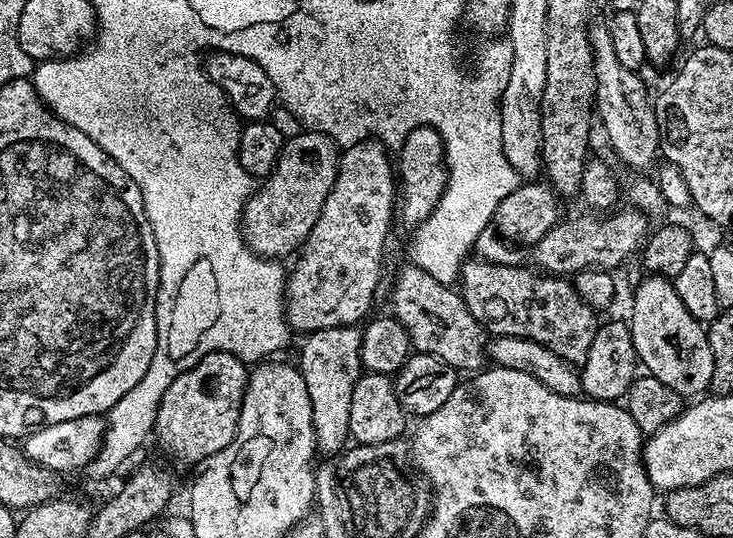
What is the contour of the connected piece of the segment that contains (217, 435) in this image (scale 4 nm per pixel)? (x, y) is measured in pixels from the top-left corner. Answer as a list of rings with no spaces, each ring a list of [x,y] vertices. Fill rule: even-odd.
[[[229,352],[206,354],[190,370],[178,374],[174,382],[170,382],[170,390],[162,394],[162,402],[158,406],[154,440],[160,443],[160,448],[168,456],[181,460],[184,464],[196,464],[207,461],[208,457],[218,454],[226,446],[232,444],[238,430],[238,418],[242,410],[242,402],[248,385],[249,369],[245,361],[239,360]]]

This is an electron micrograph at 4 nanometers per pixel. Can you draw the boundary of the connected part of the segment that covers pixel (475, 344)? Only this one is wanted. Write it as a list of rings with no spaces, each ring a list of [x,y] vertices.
[[[407,266],[392,284],[391,315],[412,339],[417,353],[433,356],[464,374],[475,374],[486,364],[486,333],[484,325],[470,314],[463,296],[455,287],[434,282],[426,270]]]

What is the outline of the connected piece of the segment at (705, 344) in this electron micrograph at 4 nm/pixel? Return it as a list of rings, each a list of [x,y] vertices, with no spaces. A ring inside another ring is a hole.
[[[655,274],[644,279],[648,280],[642,281],[632,296],[630,319],[632,341],[639,363],[648,367],[645,368],[647,375],[658,378],[658,382],[666,382],[666,386],[682,398],[696,398],[707,393],[712,383],[714,358],[705,325],[696,320],[690,310],[686,310],[671,279]]]

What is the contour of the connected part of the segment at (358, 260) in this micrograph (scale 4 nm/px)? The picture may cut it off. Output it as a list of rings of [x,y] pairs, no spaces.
[[[375,138],[363,140],[339,153],[334,186],[322,206],[322,214],[318,214],[314,230],[310,230],[304,239],[304,247],[295,257],[296,265],[286,276],[284,314],[293,333],[307,334],[327,328],[356,326],[369,315],[367,312],[372,308],[372,299],[380,284],[380,263],[384,260],[384,243],[388,240],[388,227],[392,224],[392,203],[398,200],[394,160],[388,156],[391,156],[389,149]]]

